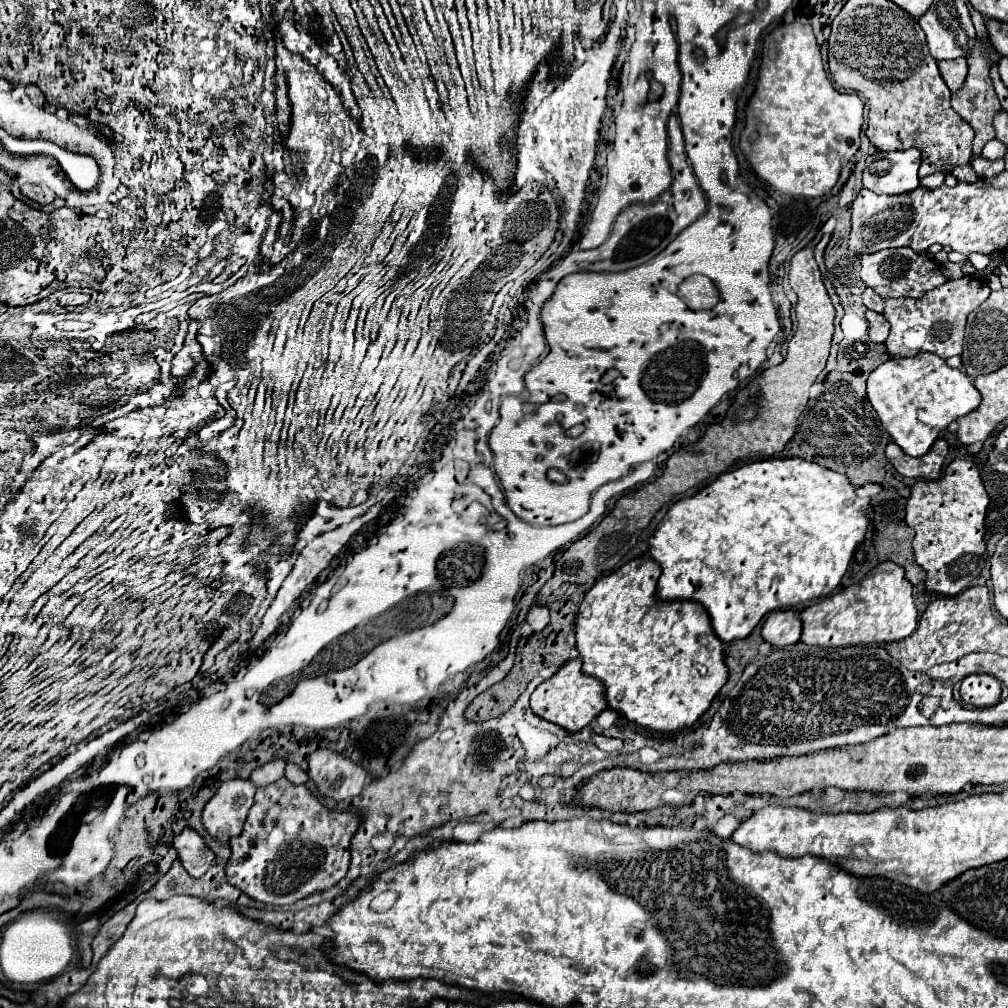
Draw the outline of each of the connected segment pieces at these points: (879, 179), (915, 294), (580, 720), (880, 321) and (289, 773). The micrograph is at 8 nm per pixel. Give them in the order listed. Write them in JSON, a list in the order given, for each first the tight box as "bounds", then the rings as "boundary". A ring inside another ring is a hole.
[{"bounds":[863,147,921,195],"boundary":[[[911,147],[905,151],[891,151],[891,153],[877,151],[875,155],[867,157],[867,165],[871,165],[877,159],[889,159],[891,169],[885,173],[873,173],[867,167],[863,171],[863,185],[867,189],[879,195],[899,195],[919,187],[917,171],[921,163],[921,151],[917,147]]]},{"bounds":[861,247,947,299],"boundary":[[[909,247],[883,249],[883,251],[877,251],[877,253],[861,255],[861,279],[867,287],[871,287],[883,299],[889,299],[889,297],[919,299],[927,291],[931,291],[931,289],[935,289],[935,287],[939,287],[947,281],[935,261],[931,261],[923,253],[915,253]]]},{"bounds":[531,657,607,733],"boundary":[[[577,657],[577,659],[569,659],[551,679],[543,681],[531,693],[531,709],[535,715],[575,733],[585,725],[589,725],[603,709],[607,709],[607,699],[603,697],[603,683],[597,677],[587,677]]]},{"bounds":[867,311,889,343],"boundary":[[[867,311],[867,321],[869,321],[869,337],[873,343],[885,343],[887,335],[889,335],[889,323],[881,313],[875,311]]]},{"bounds":[285,763,309,785],"boundary":[[[287,763],[287,767],[285,767],[285,779],[289,779],[295,785],[303,785],[303,783],[309,781],[307,773],[303,769],[299,769],[295,763]]]}]

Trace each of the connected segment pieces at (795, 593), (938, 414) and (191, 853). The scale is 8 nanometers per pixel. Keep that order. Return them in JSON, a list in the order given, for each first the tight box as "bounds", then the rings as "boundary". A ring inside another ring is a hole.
[{"bounds":[649,457,871,643],"boundary":[[[773,457],[773,459],[763,459],[763,461],[753,461],[753,463],[741,465],[733,471],[725,471],[715,481],[711,481],[703,491],[673,503],[673,507],[667,511],[663,523],[659,525],[659,529],[649,539],[649,553],[661,565],[657,595],[659,595],[659,599],[669,599],[669,601],[673,601],[673,599],[697,601],[707,609],[707,613],[711,617],[711,623],[713,623],[713,631],[717,633],[717,637],[721,641],[729,643],[733,639],[745,639],[767,613],[777,611],[777,609],[789,609],[795,603],[805,603],[805,601],[811,601],[811,599],[825,597],[841,583],[841,577],[845,575],[857,545],[867,535],[869,521],[871,521],[869,519],[869,509],[871,509],[871,499],[857,497],[855,487],[851,485],[851,481],[843,473],[831,471],[827,467],[821,467],[821,465],[813,463],[813,461],[805,461],[805,459],[797,459],[797,457],[791,457],[791,459]]]},{"bounds":[867,353,981,457],"boundary":[[[919,353],[905,359],[891,357],[881,363],[867,379],[867,397],[885,431],[911,457],[925,455],[951,421],[971,413],[981,403],[981,393],[975,389],[971,377],[949,367],[945,359],[933,353]]]},{"bounds":[173,827,215,877],"boundary":[[[185,827],[183,833],[175,837],[173,847],[179,853],[179,859],[181,859],[183,869],[191,877],[205,875],[207,869],[211,867],[211,863],[215,861],[215,853],[207,847],[207,843],[203,841],[203,837],[195,829]]]}]

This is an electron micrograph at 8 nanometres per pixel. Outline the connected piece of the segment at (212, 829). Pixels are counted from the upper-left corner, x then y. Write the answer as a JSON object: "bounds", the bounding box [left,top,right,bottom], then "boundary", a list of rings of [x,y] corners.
{"bounds":[203,779,255,843],"boundary":[[[231,779],[217,787],[203,809],[203,825],[211,837],[229,843],[243,829],[245,817],[253,805],[255,785],[249,779]]]}

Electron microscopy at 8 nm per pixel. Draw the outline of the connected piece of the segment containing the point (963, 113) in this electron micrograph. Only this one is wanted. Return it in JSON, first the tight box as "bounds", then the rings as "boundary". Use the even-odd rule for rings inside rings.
{"bounds":[951,37,1001,159],"boundary":[[[977,37],[977,43],[975,43],[975,49],[971,49],[971,53],[967,53],[967,65],[969,65],[969,71],[967,71],[967,79],[963,83],[963,87],[951,95],[951,107],[955,109],[955,113],[967,121],[973,131],[975,131],[975,139],[973,139],[973,159],[977,159],[981,155],[981,149],[985,147],[987,141],[995,139],[995,129],[993,129],[993,117],[995,113],[1001,109],[999,105],[999,99],[997,99],[997,93],[993,89],[993,81],[989,77],[989,71],[991,71],[991,65],[993,63],[999,63],[1001,55],[999,53],[987,53],[987,47],[983,45],[983,41]],[[979,57],[985,59],[987,67],[979,67]]]}

